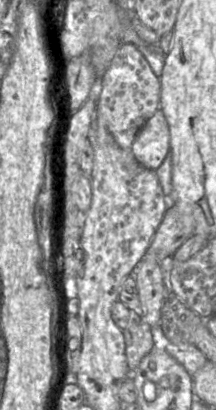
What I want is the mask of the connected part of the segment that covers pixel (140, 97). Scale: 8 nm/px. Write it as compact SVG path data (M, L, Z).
M122 43L98 80L96 126L104 126L119 147L130 150L139 130L160 108L160 91L160 79L153 73L139 49L132 43Z

